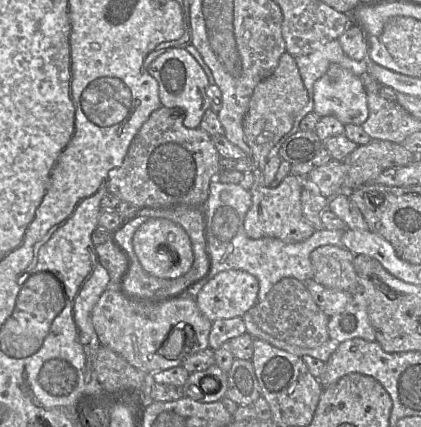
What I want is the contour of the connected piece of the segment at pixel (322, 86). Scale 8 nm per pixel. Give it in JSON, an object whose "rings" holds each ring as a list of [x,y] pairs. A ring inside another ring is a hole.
{"rings":[[[331,64],[326,73],[314,83],[313,111],[320,117],[335,117],[343,125],[362,125],[369,116],[362,78],[338,64]]]}

